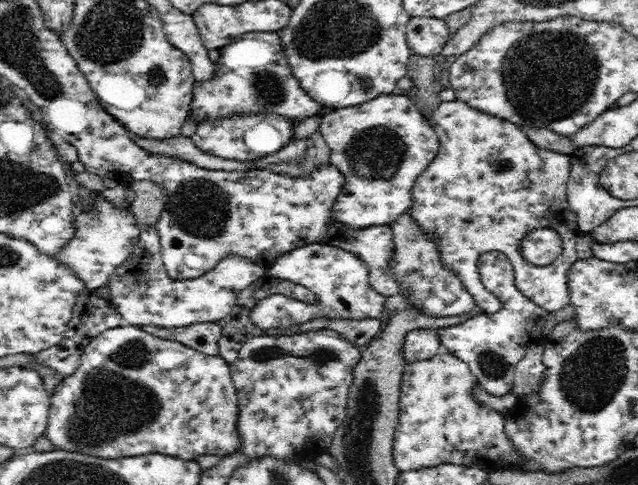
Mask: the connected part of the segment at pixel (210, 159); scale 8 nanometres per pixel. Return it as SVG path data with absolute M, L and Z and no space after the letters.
M130 133L131 139L146 152L154 152L163 154L164 156L175 156L182 160L187 160L192 164L196 164L199 168L217 169L218 171L240 171L250 170L254 168L254 164L248 162L238 162L238 160L228 160L219 156L200 150L191 137L182 134L170 137L169 139L147 139L140 138L134 133Z

